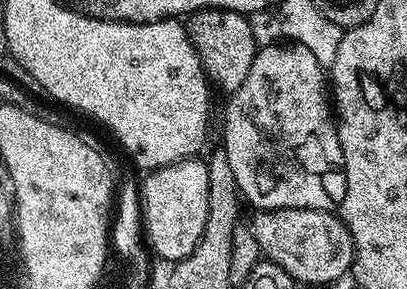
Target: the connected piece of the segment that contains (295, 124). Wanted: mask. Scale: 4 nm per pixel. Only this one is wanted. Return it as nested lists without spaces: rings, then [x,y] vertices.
[[[286,40],[274,46],[258,47],[245,84],[241,84],[241,88],[237,88],[237,92],[226,101],[227,115],[223,118],[221,149],[227,153],[233,176],[237,176],[240,195],[246,201],[248,198],[256,211],[289,208],[334,211],[342,207],[347,181],[339,131],[329,105],[325,67],[317,64],[317,56],[313,56],[309,48]]]

